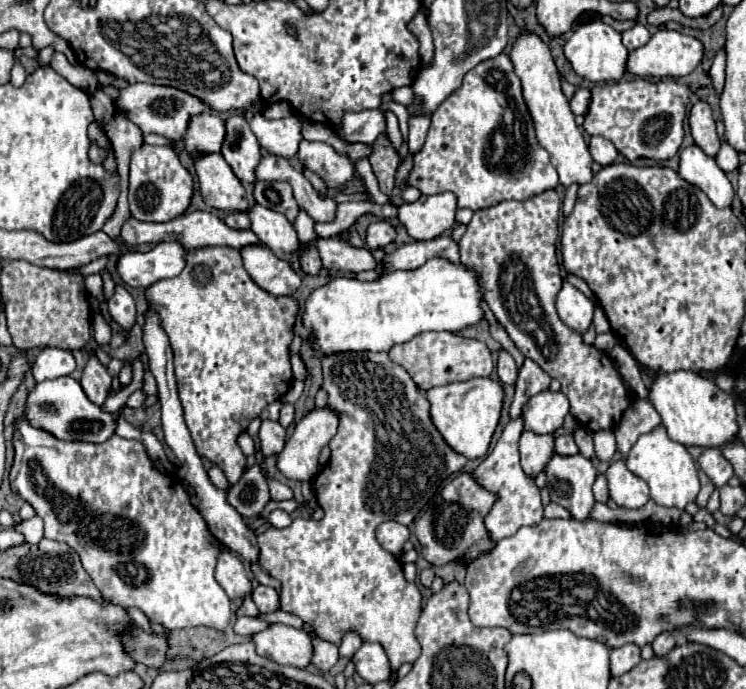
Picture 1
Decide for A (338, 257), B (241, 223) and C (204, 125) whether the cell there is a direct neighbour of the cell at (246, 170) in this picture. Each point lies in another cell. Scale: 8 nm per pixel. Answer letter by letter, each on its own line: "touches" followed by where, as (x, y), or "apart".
A: apart
B: apart
C: touches (224, 133)

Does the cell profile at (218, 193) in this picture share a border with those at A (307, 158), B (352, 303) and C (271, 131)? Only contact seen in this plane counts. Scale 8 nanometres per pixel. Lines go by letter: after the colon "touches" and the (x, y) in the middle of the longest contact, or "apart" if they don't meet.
A: apart
B: apart
C: apart

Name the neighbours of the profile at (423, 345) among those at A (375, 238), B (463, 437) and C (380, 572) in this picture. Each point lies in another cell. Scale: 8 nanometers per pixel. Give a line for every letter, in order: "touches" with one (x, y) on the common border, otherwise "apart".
A: apart
B: touches (457, 381)
C: touches (404, 370)

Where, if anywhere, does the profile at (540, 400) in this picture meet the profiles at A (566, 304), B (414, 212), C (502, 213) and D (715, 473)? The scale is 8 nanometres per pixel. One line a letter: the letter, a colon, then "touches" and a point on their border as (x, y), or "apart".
A: apart
B: apart
C: touches (567, 399)
D: apart

